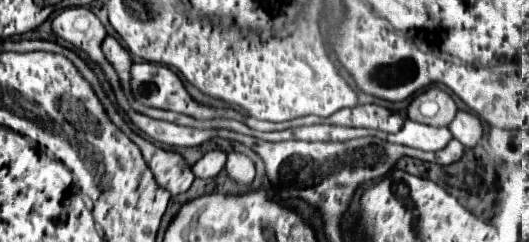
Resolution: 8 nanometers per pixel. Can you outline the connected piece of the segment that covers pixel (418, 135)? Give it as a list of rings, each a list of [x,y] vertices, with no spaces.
[[[406,120],[400,132],[386,134],[384,140],[418,148],[418,150],[426,150],[426,152],[436,152],[452,140],[452,134],[448,128],[434,128],[434,126],[418,124],[414,120]]]

